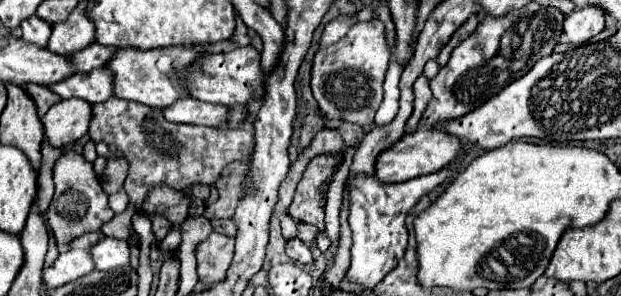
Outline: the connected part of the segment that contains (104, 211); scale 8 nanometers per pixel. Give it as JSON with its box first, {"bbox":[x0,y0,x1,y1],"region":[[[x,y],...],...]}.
{"bbox":[47,149,113,251],"region":[[[63,149],[63,155],[53,165],[53,181],[55,181],[55,195],[51,207],[47,211],[47,223],[53,229],[57,249],[67,251],[69,243],[89,231],[99,231],[103,223],[113,217],[111,207],[107,205],[107,195],[103,193],[93,163],[85,161],[85,157],[73,149]]]}

